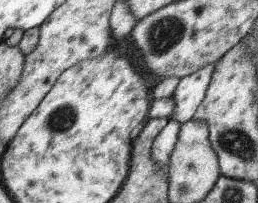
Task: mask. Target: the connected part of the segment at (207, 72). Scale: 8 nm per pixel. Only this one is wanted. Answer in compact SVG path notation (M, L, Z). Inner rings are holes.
M216 61L179 79L172 96L176 101L176 108L174 108L174 114L170 119L176 119L181 123L193 119L194 113L206 96L206 90L208 90L208 84L212 80L215 66Z

